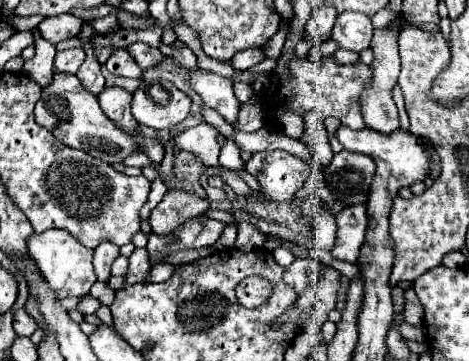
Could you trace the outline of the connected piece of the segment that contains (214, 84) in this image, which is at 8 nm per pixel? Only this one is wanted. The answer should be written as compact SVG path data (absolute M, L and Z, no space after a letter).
M164 56L162 62L154 64L154 70L186 76L190 86L202 96L204 104L208 108L216 110L230 126L236 126L242 104L234 96L232 80L228 80L220 74L214 74L210 70L204 70L204 68L184 68L172 56Z

